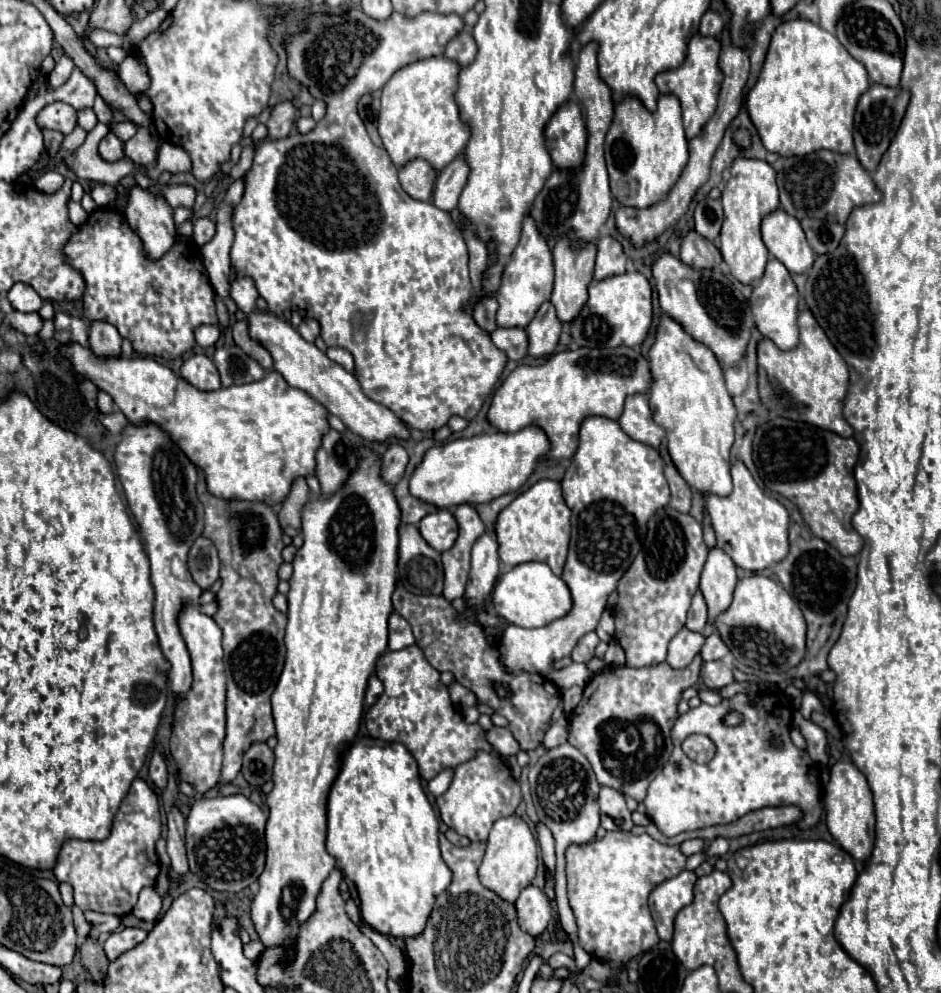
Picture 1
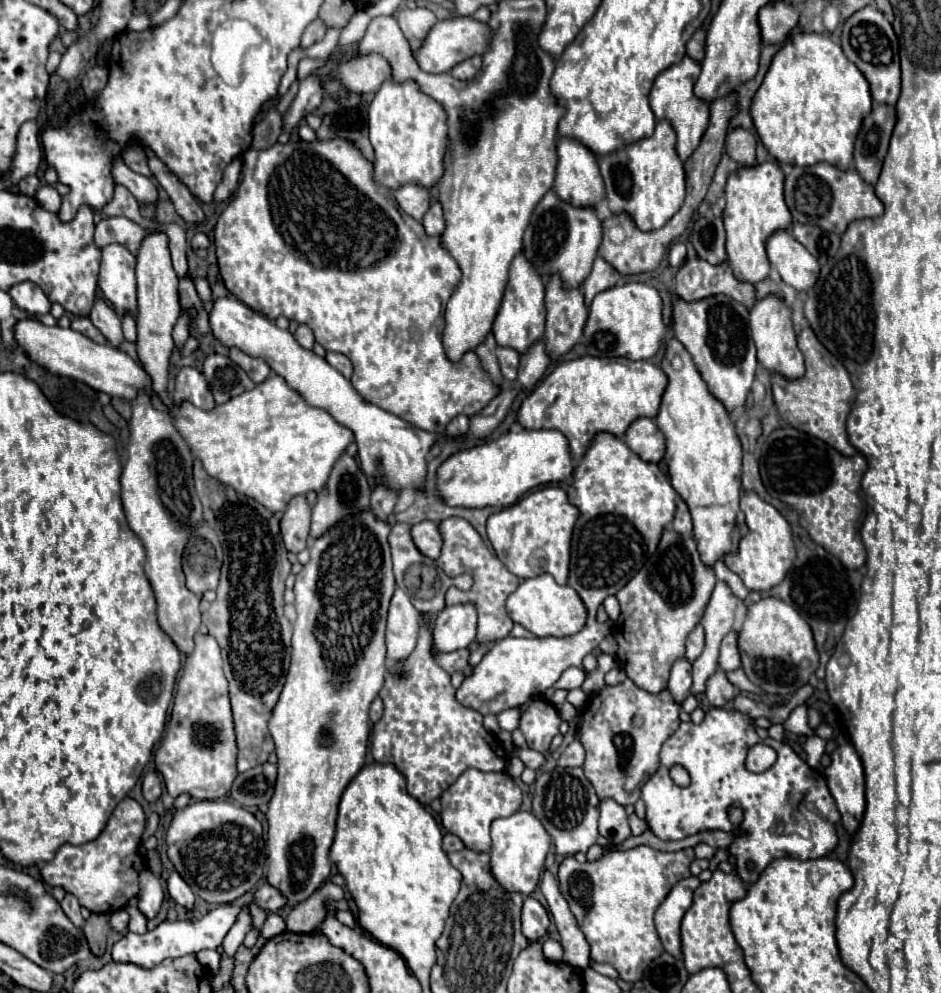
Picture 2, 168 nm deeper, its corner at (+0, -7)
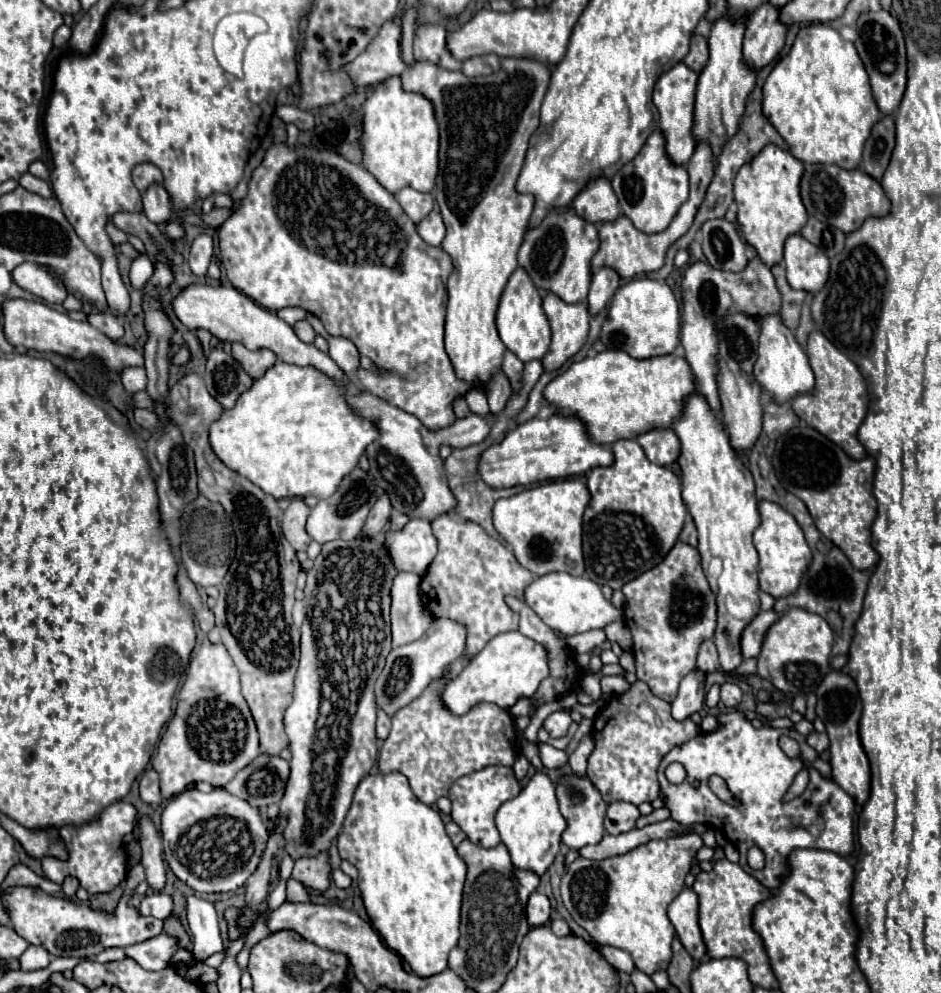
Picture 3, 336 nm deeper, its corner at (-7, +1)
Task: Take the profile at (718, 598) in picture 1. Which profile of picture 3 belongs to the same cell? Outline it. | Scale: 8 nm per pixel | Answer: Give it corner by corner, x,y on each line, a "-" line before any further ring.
635,681
625,693
613,697
603,707
593,725
595,749
589,757
587,777
603,795
605,803
629,801
639,805
659,797
657,767
661,759
677,745
701,733
699,725
691,719
677,721
671,715
671,705
651,693
647,683

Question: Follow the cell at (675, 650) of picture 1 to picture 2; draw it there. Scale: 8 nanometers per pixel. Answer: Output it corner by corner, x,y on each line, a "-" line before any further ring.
678,659
672,665
668,691
670,691
672,699
680,705
690,695
690,687
692,687
692,665
686,659

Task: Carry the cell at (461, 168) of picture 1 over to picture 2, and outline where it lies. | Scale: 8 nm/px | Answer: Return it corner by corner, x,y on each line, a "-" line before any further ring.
440,203
430,205
430,209
426,211
426,215
422,219
422,225
424,225
424,231
428,235
432,235
432,237
442,235
442,231
444,231
444,215
440,211

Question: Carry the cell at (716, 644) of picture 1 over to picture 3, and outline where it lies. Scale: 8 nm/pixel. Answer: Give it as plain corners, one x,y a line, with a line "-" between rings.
773,609
771,611
759,611
757,617
743,629
743,639
741,639
743,659
751,659
751,657
759,655
763,635
765,635
765,631
771,627
771,623
775,619
777,619
777,613

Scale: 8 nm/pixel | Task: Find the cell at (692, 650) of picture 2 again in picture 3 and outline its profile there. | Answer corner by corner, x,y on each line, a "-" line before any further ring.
705,639
699,645
699,655
697,655
697,669
711,673
719,669
719,657
717,657
717,647
713,643
713,639

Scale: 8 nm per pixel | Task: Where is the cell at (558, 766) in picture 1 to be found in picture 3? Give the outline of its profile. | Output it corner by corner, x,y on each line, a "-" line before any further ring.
575,773
571,775
561,775
557,779
557,801
559,801
559,811
567,821
567,829
563,831
561,840
570,849
581,849
585,845
595,845
603,839
605,829
603,829
603,817
607,803
601,799
597,787
585,777
579,777

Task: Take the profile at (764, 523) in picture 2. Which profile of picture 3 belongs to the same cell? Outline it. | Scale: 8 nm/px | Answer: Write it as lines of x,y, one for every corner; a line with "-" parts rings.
759,501
759,513
761,513
761,525
753,533
753,543
759,553
759,567
757,567
759,587
773,597
783,597
797,589
811,561
811,549
795,517
787,513
783,507
779,507
773,501

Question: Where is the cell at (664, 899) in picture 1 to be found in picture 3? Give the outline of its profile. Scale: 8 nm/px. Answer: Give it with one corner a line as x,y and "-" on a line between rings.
685,887
669,905
667,909
669,921
675,927
675,933
687,953
701,961
705,957
705,943
701,937
701,929
697,923
697,895
691,887

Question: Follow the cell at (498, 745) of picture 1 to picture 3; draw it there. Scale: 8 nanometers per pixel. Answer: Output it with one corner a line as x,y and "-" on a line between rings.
539,743
539,757
545,765
545,769
559,769
567,763
567,753
551,747
549,743

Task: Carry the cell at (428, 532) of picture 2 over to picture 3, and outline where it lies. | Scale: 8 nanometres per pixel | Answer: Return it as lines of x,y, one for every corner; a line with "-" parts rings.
411,519
403,531
389,531
385,543
397,571
419,573
427,569
437,555
437,539
427,519

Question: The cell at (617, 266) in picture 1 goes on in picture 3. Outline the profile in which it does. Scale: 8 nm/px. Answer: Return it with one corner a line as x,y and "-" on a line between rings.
601,267
593,273
589,297
587,297
587,307
591,315
597,315
601,309
605,309
607,301
613,297
613,293
619,287
619,273
611,267

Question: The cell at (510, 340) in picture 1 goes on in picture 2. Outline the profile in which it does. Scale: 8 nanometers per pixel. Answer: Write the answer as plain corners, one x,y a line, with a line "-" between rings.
498,347
496,355
498,355
498,361
500,361
500,369
502,369
504,379
514,381
516,371
518,371
518,363
520,363
520,355
514,349
508,349
508,347

